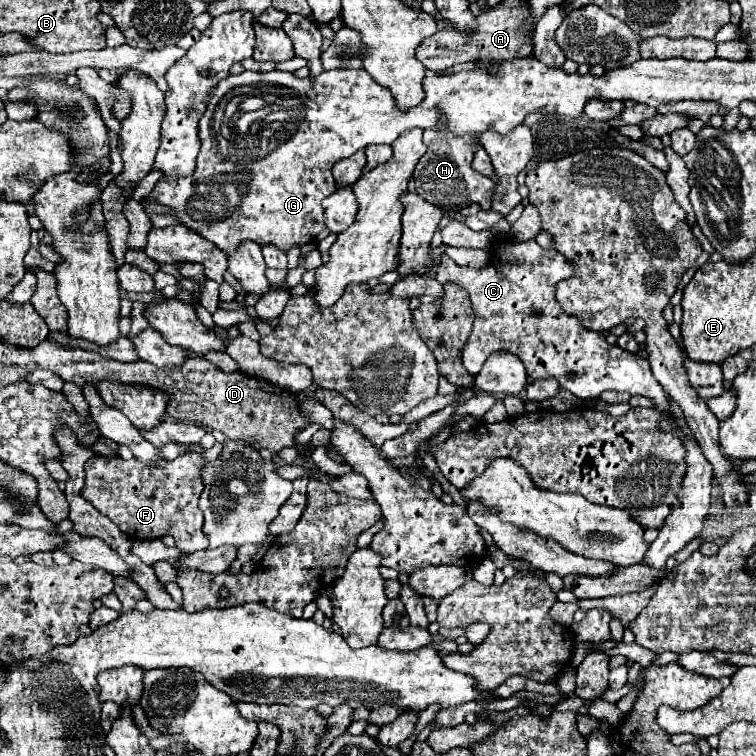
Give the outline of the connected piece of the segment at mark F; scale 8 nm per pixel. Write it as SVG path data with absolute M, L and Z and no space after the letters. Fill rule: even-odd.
M94 454L86 462L86 484L82 488L82 496L96 510L100 510L100 514L108 516L122 532L126 532L126 536L150 538L150 540L162 538L162 536L174 536L176 548L180 552L192 554L192 552L208 548L208 540L202 534L202 520L204 518L198 508L198 498L204 490L202 478L200 478L200 466L202 466L200 454L184 454L184 456L178 456L174 462L160 460L160 462L156 462L156 466L144 466L142 462L136 462L136 458L122 460L120 456L106 458L106 456Z

